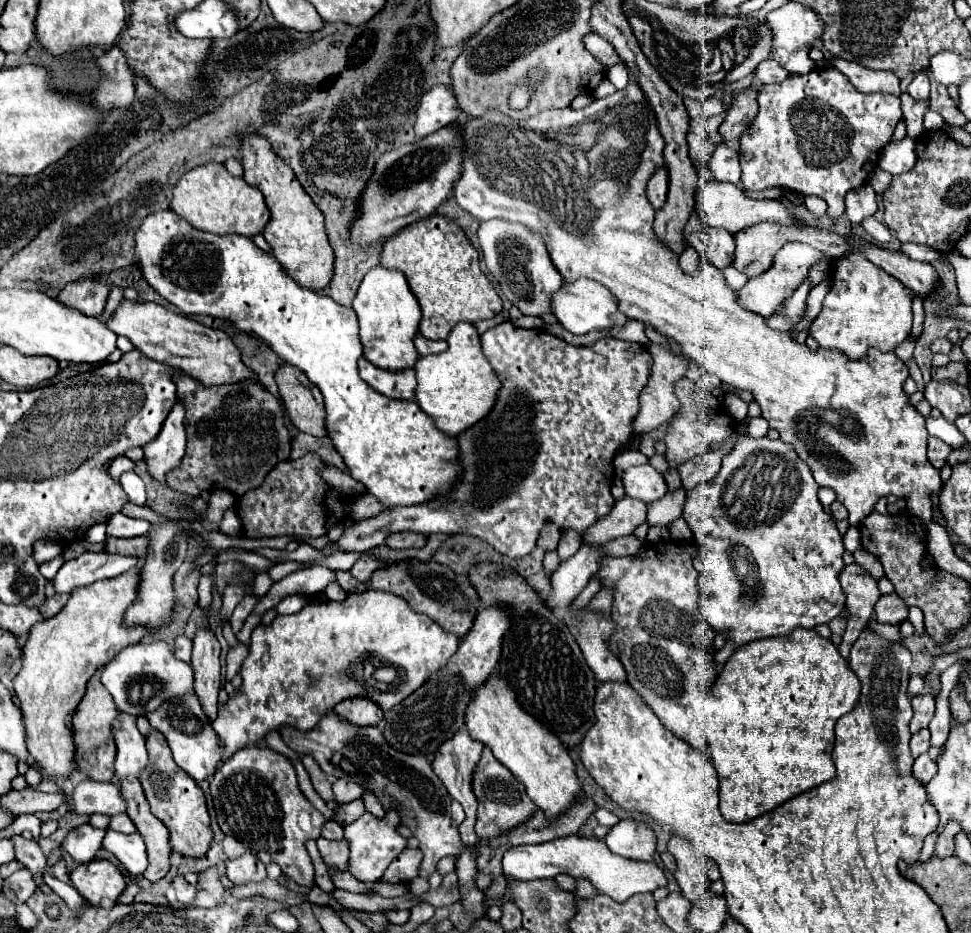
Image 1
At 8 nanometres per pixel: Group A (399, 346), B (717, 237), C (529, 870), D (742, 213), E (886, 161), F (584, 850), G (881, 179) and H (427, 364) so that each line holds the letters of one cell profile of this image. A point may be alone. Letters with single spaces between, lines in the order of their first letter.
A
B
C F
D
E
G
H

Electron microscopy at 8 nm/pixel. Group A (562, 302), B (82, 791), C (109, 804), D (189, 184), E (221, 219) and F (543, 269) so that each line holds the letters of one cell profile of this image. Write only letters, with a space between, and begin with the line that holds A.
A
B C
D E
F

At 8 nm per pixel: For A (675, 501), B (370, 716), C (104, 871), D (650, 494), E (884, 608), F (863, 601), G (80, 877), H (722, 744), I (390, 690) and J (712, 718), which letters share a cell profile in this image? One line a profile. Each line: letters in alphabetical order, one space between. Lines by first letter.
A
B
C G
D
E
F
H J
I

